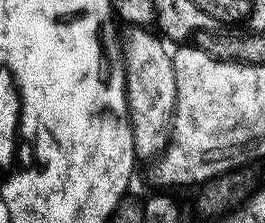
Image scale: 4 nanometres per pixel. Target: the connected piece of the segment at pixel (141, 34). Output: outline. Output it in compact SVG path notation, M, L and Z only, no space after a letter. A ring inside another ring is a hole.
M130 27L121 34L122 74L126 80L126 110L130 116L134 151L139 158L152 157L170 141L170 126L176 107L176 71L171 50L166 50L167 42L157 32L146 27Z

